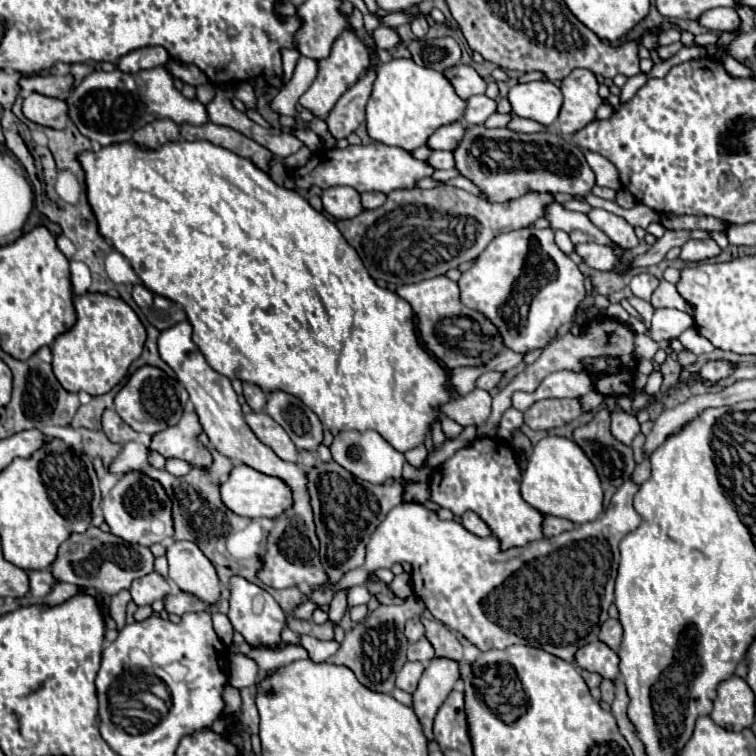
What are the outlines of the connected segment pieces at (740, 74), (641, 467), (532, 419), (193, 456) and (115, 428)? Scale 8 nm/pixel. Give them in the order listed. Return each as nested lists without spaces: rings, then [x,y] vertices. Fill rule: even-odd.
[[[727,56],[723,60],[723,66],[731,78],[749,78],[751,76],[751,70],[747,70],[747,66],[743,66],[741,62],[735,62],[735,58],[731,58],[731,56]]]
[[[645,460],[645,462],[637,464],[637,468],[635,468],[635,472],[633,472],[631,480],[633,480],[635,484],[639,484],[639,486],[641,486],[649,476],[651,476],[651,464],[649,464],[649,460]]]
[[[545,398],[523,412],[525,424],[531,430],[551,430],[575,420],[577,416],[581,416],[581,408],[575,398]]]
[[[185,412],[183,418],[161,432],[151,436],[149,450],[159,452],[163,458],[179,458],[189,462],[193,468],[207,470],[213,464],[211,452],[199,444],[199,434],[203,432],[201,422],[195,412]]]
[[[107,408],[105,412],[103,412],[103,432],[105,432],[105,436],[111,440],[111,442],[115,442],[115,444],[125,444],[125,442],[129,442],[129,440],[137,440],[137,432],[131,428],[131,426],[127,426],[121,418],[119,418],[119,414],[115,412],[115,410],[111,410],[111,408]]]

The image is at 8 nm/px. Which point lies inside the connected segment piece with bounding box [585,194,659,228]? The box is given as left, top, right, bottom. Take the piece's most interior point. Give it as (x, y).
(639, 215)

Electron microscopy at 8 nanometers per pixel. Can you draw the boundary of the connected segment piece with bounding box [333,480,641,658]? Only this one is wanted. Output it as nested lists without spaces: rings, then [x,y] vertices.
[[[627,480],[613,494],[607,512],[603,512],[595,522],[577,524],[573,530],[561,532],[559,536],[541,538],[509,550],[501,548],[497,536],[479,538],[455,520],[439,520],[435,512],[419,502],[401,502],[387,514],[371,536],[365,564],[347,572],[341,582],[333,586],[333,592],[363,586],[367,576],[377,568],[391,568],[395,562],[409,562],[413,566],[411,576],[417,598],[423,600],[437,620],[461,632],[479,650],[529,644],[559,658],[575,658],[577,648],[585,642],[597,640],[599,626],[609,618],[607,610],[613,604],[613,586],[619,566],[619,540],[627,532],[633,532],[641,522],[641,516],[633,508],[633,496],[637,490],[639,486]]]

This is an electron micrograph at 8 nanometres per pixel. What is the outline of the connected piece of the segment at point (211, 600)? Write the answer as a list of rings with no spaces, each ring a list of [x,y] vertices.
[[[177,540],[167,546],[165,556],[169,562],[169,578],[183,592],[191,592],[207,604],[217,604],[221,594],[217,572],[195,542]]]

